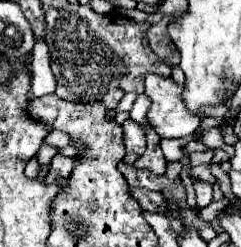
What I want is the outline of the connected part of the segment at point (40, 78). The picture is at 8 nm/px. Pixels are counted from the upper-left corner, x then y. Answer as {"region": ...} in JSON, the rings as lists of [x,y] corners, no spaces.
{"region":[[[43,37],[35,39],[35,49],[29,69],[31,69],[31,93],[35,97],[49,95],[55,91],[55,77],[49,67],[49,53]]]}

